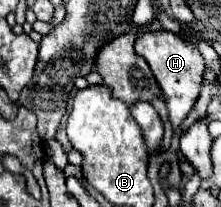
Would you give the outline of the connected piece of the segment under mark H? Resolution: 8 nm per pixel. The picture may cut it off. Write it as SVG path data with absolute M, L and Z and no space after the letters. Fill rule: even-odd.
M159 31L159 33L139 33L137 43L135 43L135 51L137 55L141 55L151 71L155 81L159 83L159 89L163 93L165 105L169 109L169 121L173 131L181 127L181 123L185 121L185 117L189 115L189 111L193 109L193 105L199 99L199 93L203 89L203 71L205 71L205 61L201 57L201 53L197 51L197 47L189 45L187 41L183 41L181 37L169 33L169 31Z

